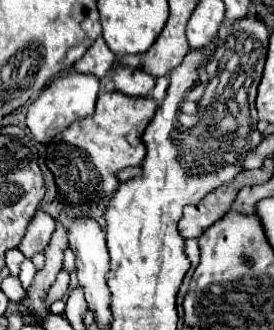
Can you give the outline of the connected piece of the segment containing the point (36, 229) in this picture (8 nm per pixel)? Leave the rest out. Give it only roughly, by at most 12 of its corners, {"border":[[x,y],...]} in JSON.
{"border":[[38,211],[28,225],[20,249],[28,259],[42,253],[54,229],[54,219]]}

